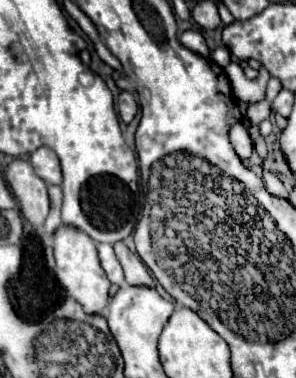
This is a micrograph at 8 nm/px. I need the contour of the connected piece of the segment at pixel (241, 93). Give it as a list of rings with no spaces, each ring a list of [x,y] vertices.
[[[230,63],[226,69],[226,75],[232,83],[232,93],[238,101],[244,101],[244,103],[256,103],[256,89],[258,89],[258,81],[268,81],[268,71],[264,71],[264,67],[260,67],[260,77],[250,81],[242,67],[238,63]]]

